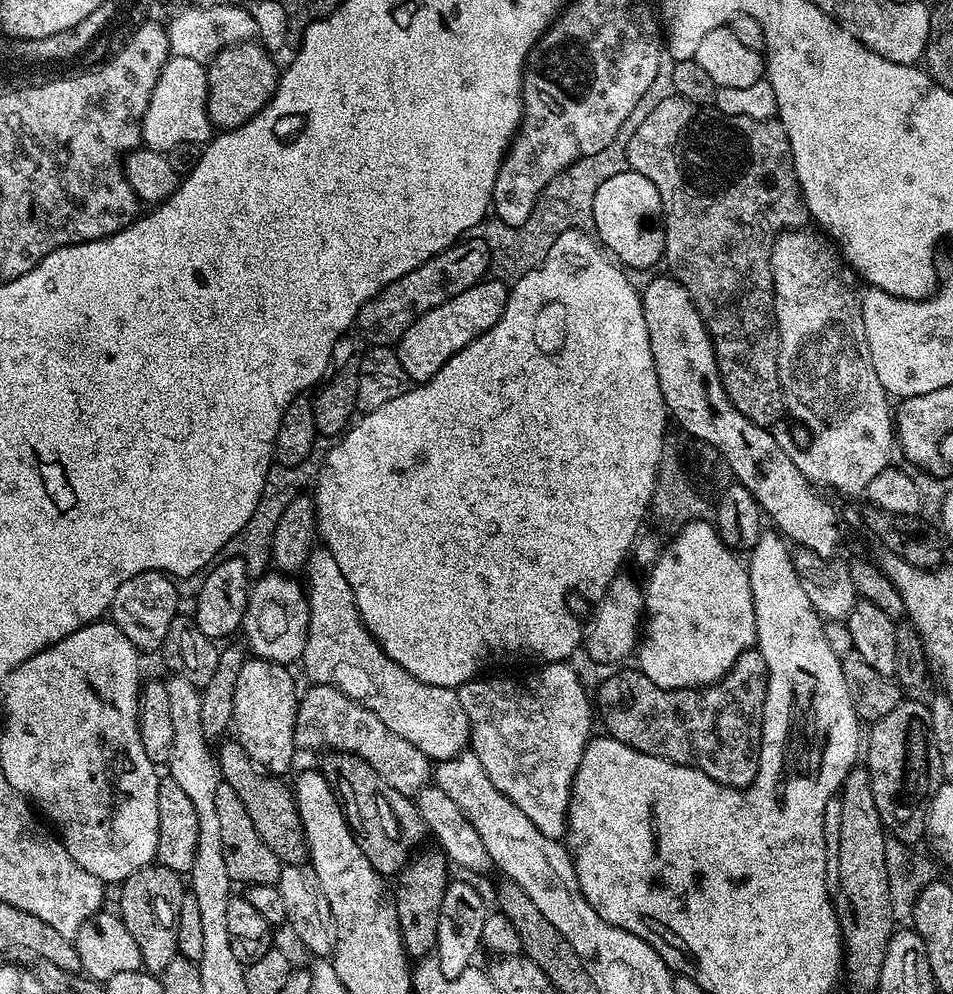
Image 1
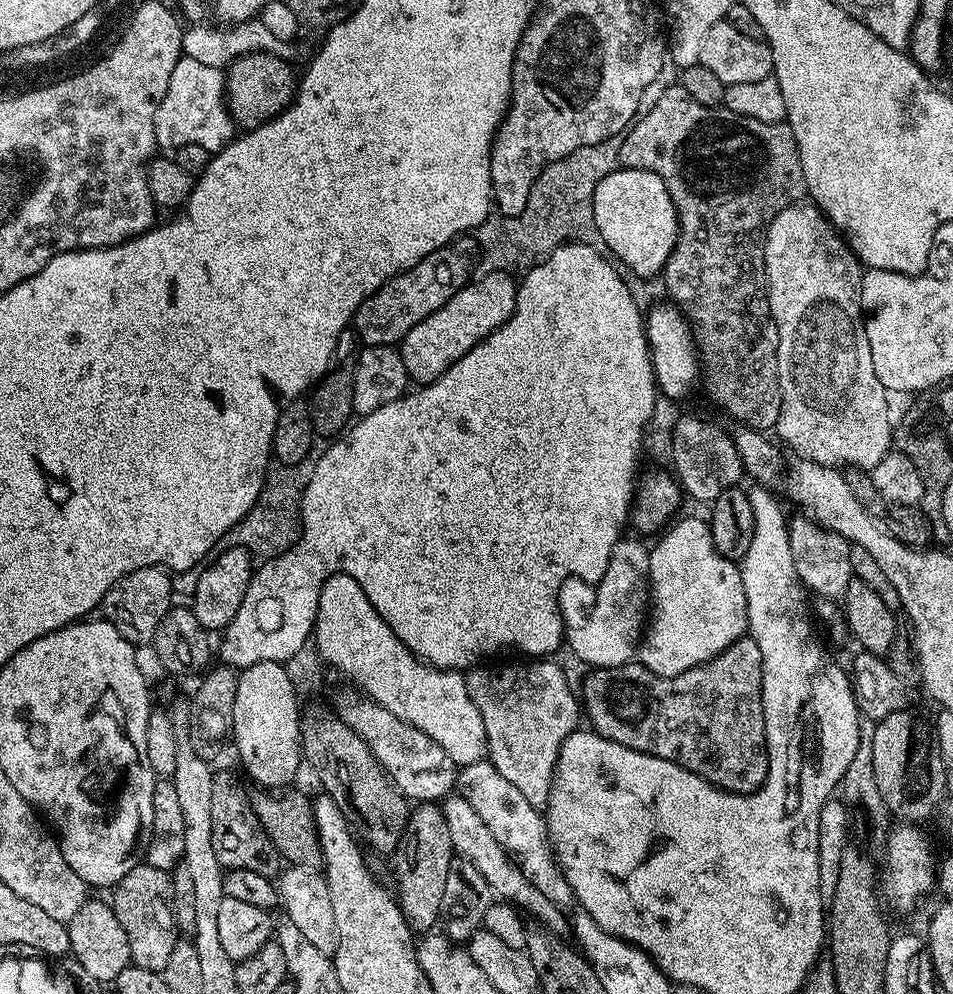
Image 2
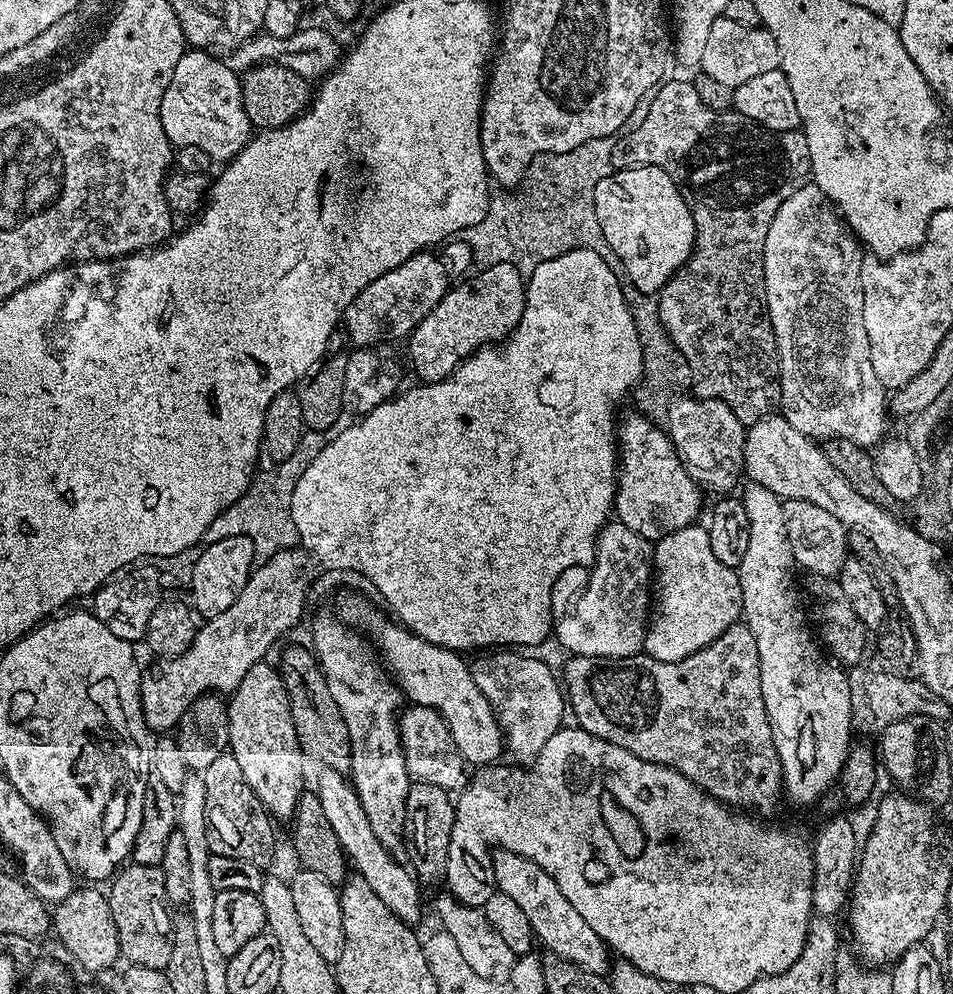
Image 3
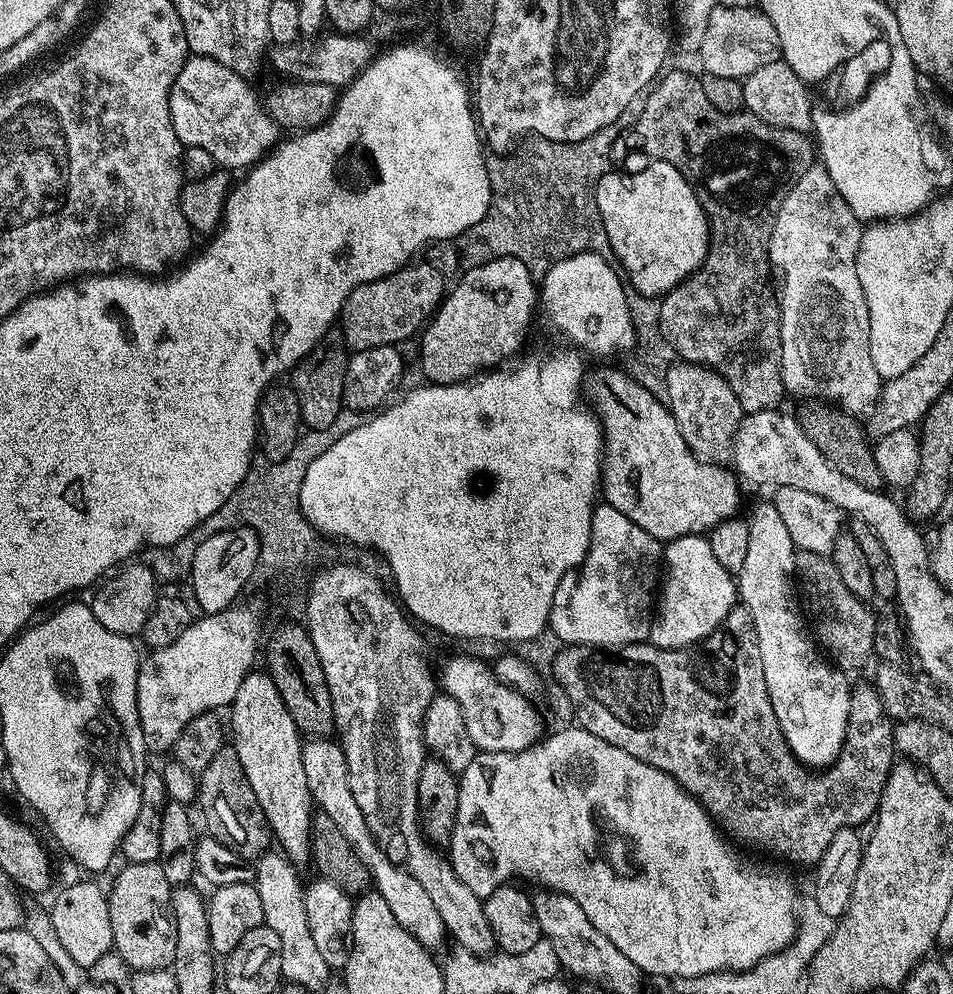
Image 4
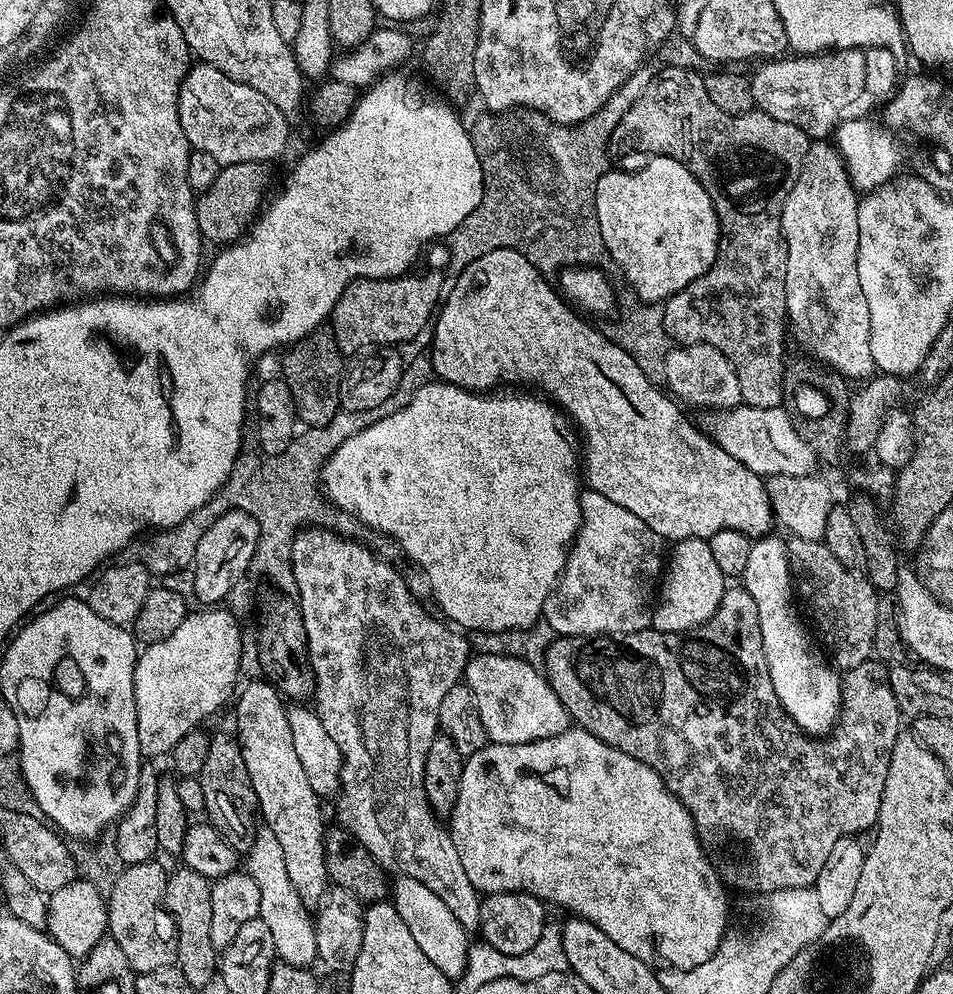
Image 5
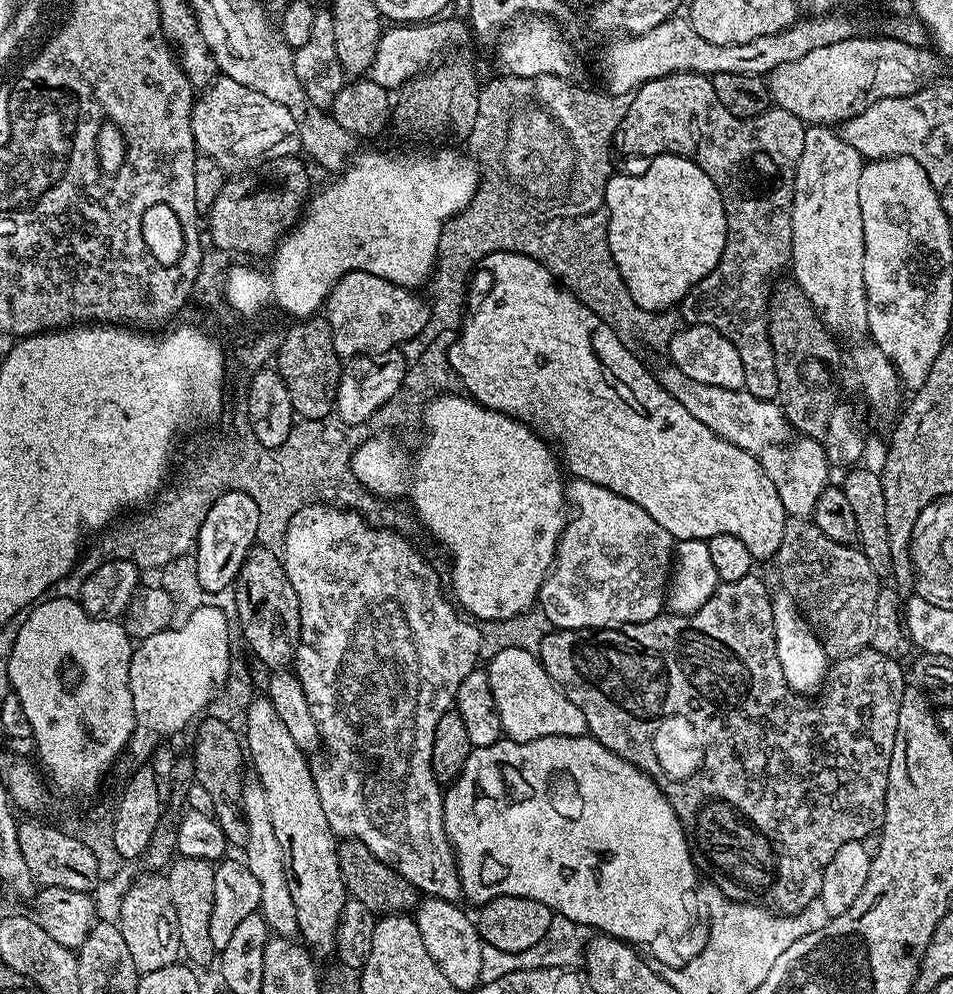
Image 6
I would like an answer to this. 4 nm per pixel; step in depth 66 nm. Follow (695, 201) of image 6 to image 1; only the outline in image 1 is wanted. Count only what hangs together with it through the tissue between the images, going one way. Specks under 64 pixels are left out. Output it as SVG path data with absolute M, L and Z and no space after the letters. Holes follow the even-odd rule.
M631 170L622 172L602 182L598 194L594 194L594 232L599 243L625 269L652 270L656 263L661 263L664 255L664 229L652 225L652 219L655 216L657 219L661 212L660 195L654 182Z

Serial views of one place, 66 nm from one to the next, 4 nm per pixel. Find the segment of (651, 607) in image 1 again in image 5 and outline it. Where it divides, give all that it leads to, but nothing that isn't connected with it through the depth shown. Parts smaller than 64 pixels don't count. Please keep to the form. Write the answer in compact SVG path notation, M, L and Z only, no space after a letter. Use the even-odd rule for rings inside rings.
M677 540L673 550L666 560L666 571L662 576L662 583L658 588L658 599L654 604L652 614L652 627L657 632L690 632L712 617L718 610L718 606L724 597L726 578L722 570L718 570L718 561L714 559L714 554L710 551L707 540Z

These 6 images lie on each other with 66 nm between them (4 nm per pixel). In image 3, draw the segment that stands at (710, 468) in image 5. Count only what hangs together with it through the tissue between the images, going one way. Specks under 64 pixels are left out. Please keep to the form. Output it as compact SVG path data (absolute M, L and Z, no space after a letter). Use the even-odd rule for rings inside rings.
M498 265L485 272L480 279L473 280L472 284L452 293L452 296L445 294L442 302L438 302L438 306L434 306L434 310L430 310L422 322L418 322L406 341L417 381L436 384L439 380L445 380L473 352L510 335L522 318L525 287L525 280L517 272ZM628 416L618 424L618 475L614 516L634 534L653 542L674 530L697 523L702 489L682 466L667 431L644 416Z

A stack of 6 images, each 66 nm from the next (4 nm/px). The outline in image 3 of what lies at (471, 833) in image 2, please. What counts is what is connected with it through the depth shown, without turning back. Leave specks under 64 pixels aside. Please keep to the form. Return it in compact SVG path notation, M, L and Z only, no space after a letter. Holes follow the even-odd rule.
M503 850L493 853L491 879L499 891L514 898L514 902L518 902L518 906L526 913L533 937L539 943L541 940L551 955L574 962L590 974L604 976L610 968L610 949L602 942L602 938L598 938L598 934L594 934L594 930L590 930L586 918L582 918L582 914L578 914L574 906L570 906L566 894L558 890L558 882L554 882L554 878L550 878L550 874L542 870L542 866L525 856Z

